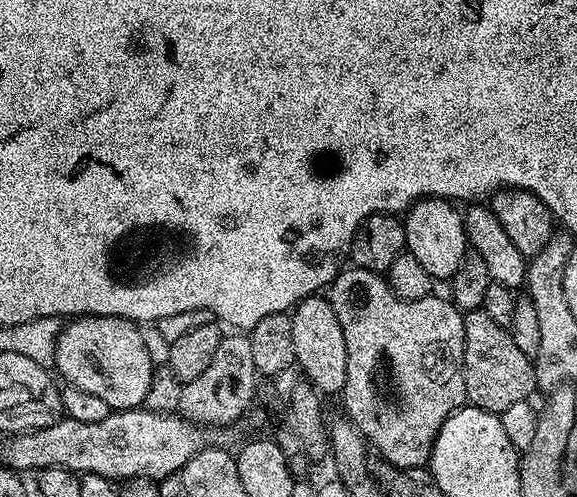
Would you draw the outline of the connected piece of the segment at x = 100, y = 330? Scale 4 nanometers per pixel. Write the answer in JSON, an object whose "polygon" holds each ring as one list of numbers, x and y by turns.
{"polygon":[[77,316,69,319,61,327,57,336,55,370,64,375,64,384,86,390,106,402,109,409,123,410,138,408,143,405,147,390,150,389,154,361,148,353,148,344,139,332,137,325,131,320,123,320,120,316]]}

